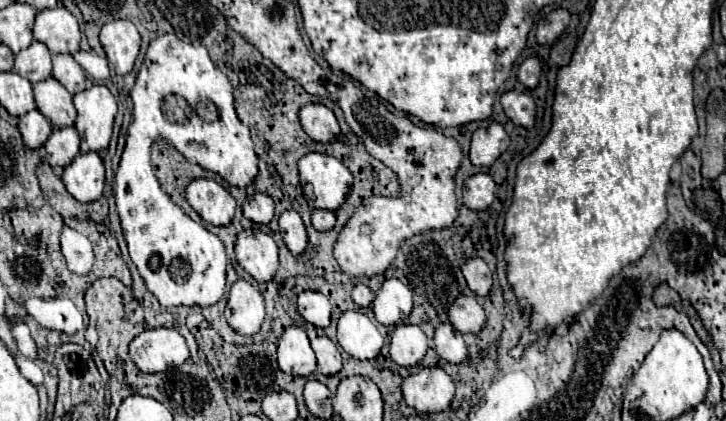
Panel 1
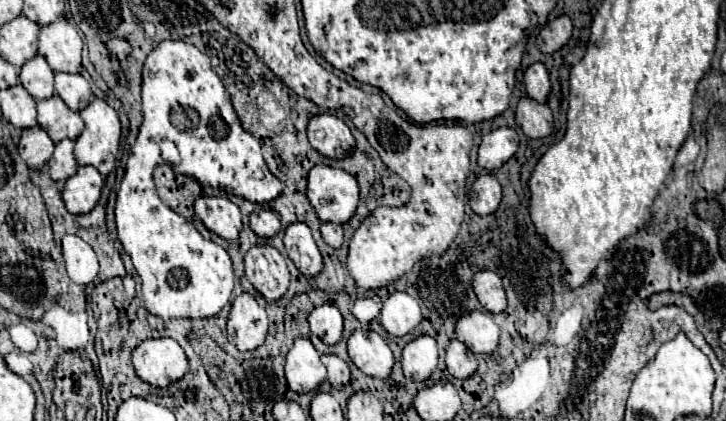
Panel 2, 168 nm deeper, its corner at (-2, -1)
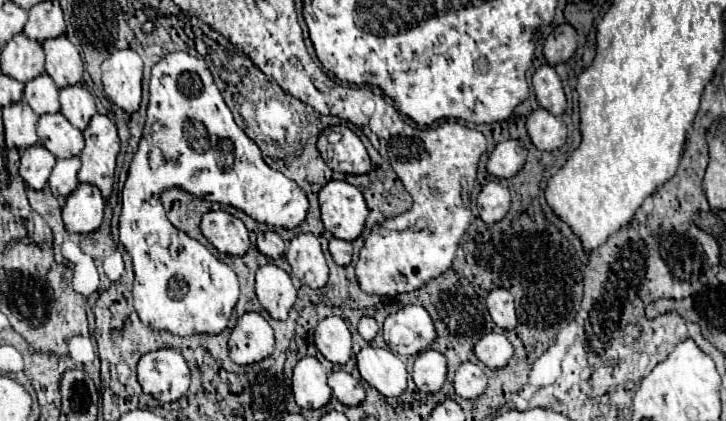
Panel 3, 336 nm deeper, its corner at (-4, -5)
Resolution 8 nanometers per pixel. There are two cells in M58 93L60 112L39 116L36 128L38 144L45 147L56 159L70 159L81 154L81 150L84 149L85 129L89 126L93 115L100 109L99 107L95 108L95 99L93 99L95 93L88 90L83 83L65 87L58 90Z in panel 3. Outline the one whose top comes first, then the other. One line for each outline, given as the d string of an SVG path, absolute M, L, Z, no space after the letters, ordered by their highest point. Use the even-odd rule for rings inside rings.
M83 83L65 87L58 90L58 93L61 114L73 127L85 132L93 115L100 111L99 107L95 108L95 93L88 90Z
M61 112L40 115L36 132L38 144L56 159L78 157L84 149L84 132L73 127Z

